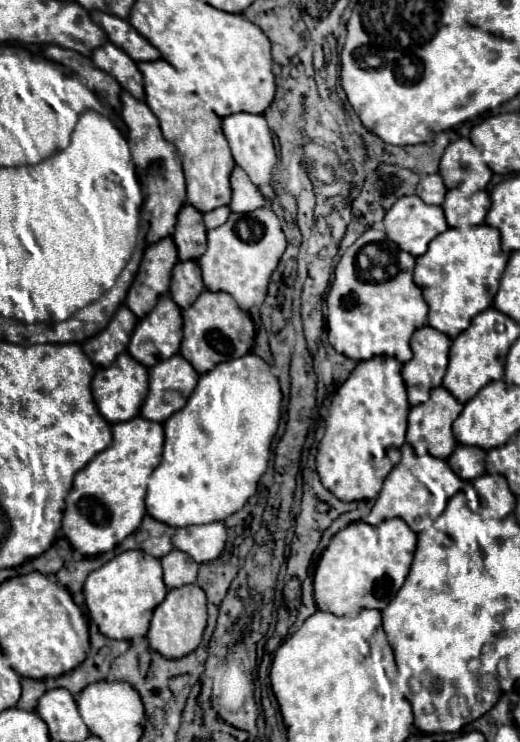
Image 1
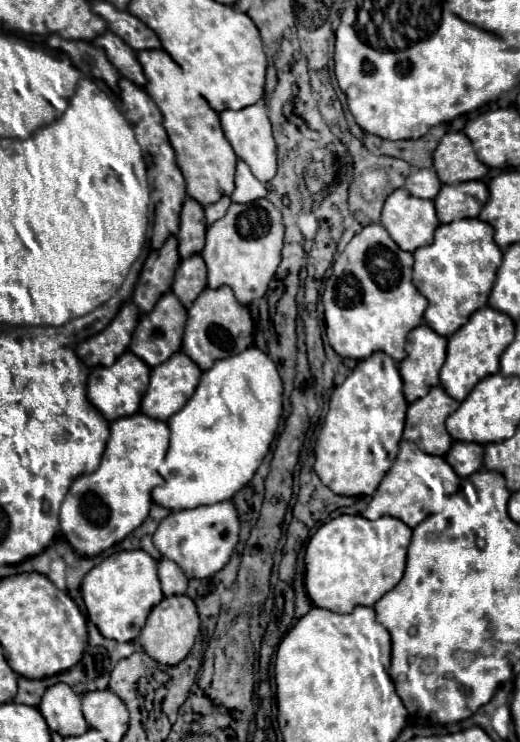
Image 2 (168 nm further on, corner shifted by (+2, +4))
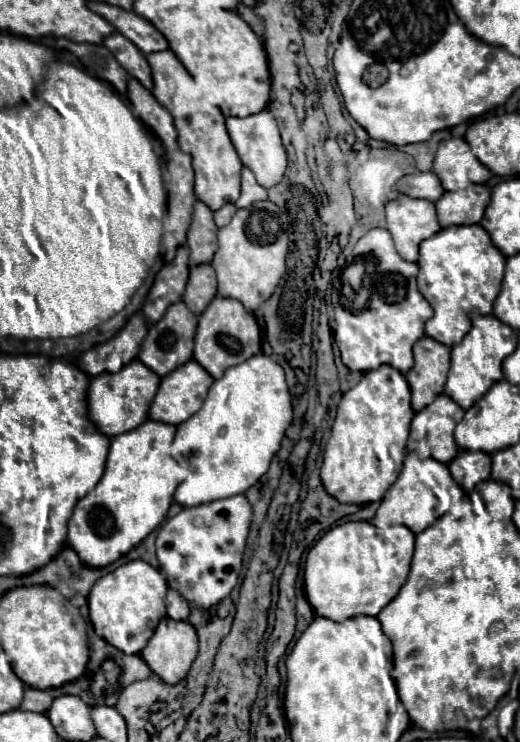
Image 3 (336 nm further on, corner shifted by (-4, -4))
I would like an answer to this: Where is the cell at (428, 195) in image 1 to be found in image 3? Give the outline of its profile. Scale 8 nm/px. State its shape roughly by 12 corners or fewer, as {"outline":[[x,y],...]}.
{"outline":[[433,172],[407,174],[395,190],[437,202],[445,192]]}

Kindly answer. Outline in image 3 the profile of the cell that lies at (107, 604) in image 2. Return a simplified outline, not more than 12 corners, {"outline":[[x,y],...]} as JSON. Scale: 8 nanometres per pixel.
{"outline":[[143,560],[99,578],[95,634],[139,654],[165,618],[167,580]]}

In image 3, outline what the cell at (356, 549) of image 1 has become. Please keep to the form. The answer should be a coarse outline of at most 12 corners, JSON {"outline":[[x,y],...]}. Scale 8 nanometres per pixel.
{"outline":[[347,522],[305,560],[317,616],[377,616],[401,590],[415,534]]}

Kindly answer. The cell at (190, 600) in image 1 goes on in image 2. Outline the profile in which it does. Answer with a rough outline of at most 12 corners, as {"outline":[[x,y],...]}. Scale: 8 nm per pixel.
{"outline":[[165,596],[141,644],[161,664],[181,662],[199,636],[187,596]]}

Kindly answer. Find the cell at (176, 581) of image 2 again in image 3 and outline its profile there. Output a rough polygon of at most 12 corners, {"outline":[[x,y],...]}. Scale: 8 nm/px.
{"outline":[[175,590],[167,592],[167,616],[187,620],[191,608]]}

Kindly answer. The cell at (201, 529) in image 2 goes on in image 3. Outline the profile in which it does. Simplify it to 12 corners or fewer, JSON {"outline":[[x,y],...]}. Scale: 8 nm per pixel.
{"outline":[[245,494],[183,508],[157,534],[189,606],[229,596],[253,508]]}

